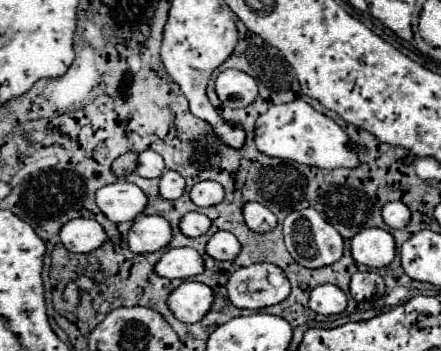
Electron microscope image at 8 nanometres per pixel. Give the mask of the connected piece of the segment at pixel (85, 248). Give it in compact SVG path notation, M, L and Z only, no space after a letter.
M76 218L76 220L66 222L60 228L58 240L64 244L68 252L82 254L82 252L92 252L98 246L102 246L106 240L106 234L96 220Z

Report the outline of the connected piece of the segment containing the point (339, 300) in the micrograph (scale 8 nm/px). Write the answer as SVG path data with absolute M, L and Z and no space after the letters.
M320 284L310 292L310 308L318 314L340 314L346 308L346 294L336 284Z

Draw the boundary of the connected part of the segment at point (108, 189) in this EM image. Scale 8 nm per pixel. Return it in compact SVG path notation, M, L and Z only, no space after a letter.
M126 180L106 184L96 192L96 206L110 222L134 220L146 206L146 194Z

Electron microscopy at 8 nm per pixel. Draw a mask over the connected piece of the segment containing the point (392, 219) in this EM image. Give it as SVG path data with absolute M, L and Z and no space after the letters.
M388 202L382 208L382 218L390 228L404 228L410 220L410 210L402 202Z

